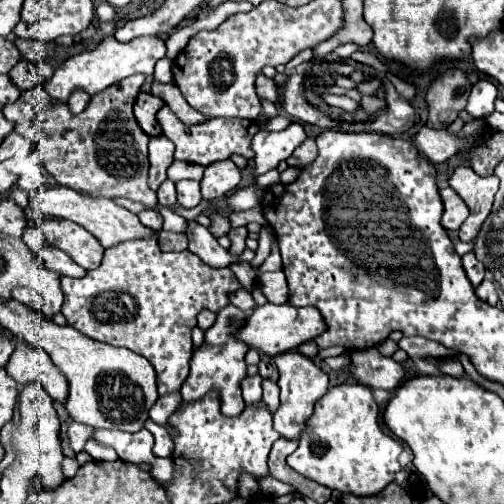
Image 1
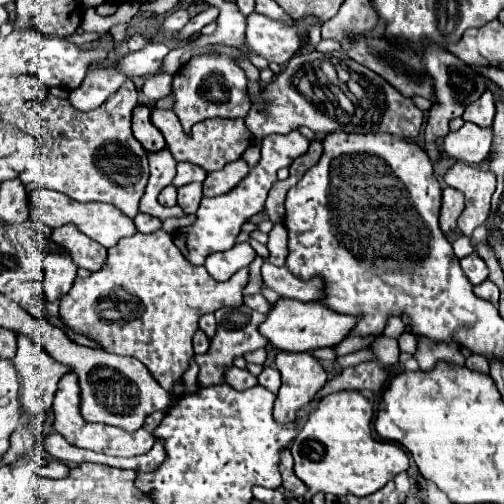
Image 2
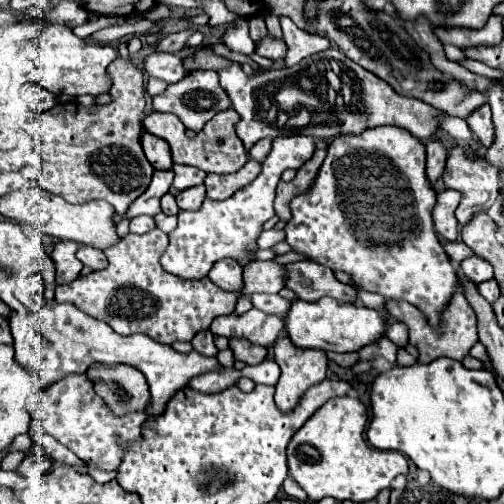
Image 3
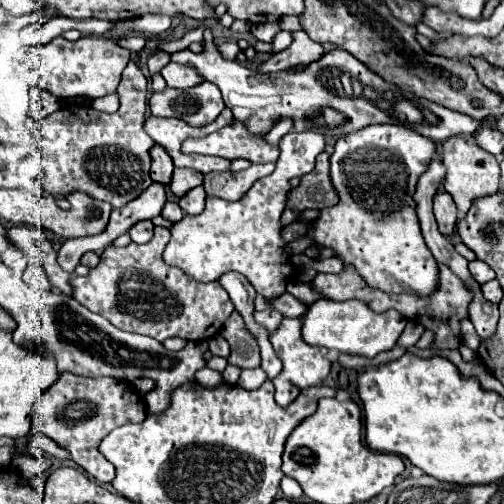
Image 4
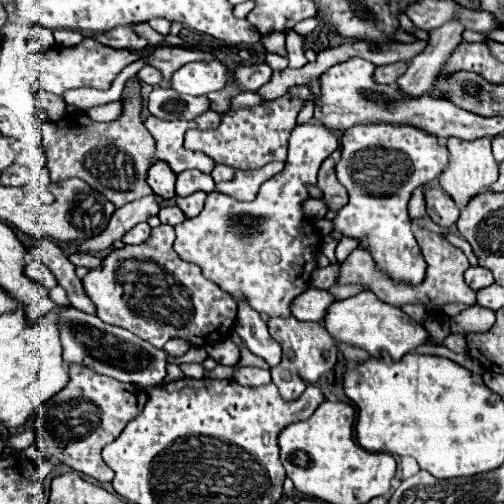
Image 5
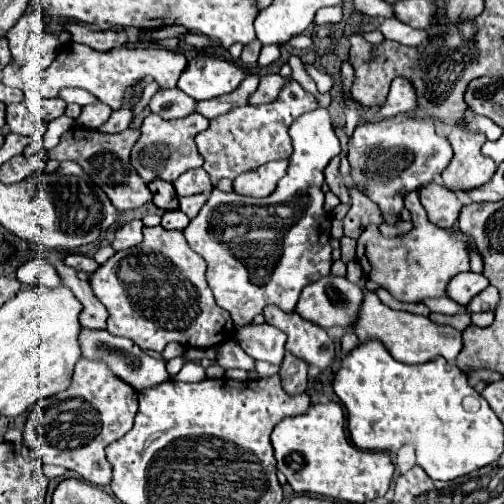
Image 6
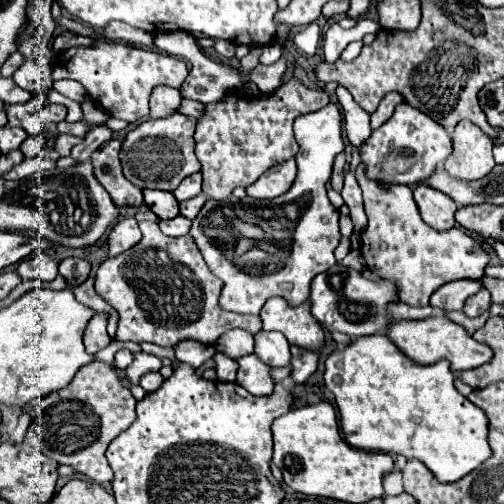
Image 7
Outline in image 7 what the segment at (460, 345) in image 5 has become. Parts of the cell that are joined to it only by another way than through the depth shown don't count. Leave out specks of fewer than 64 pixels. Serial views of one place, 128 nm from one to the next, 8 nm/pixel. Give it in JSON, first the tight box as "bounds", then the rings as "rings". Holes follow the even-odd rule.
{"bounds":[386,316,494,372],"rings":[[[436,316],[436,318],[426,318],[426,320],[402,320],[402,322],[392,322],[386,332],[396,344],[400,344],[400,350],[414,362],[418,364],[434,364],[442,358],[452,362],[452,370],[464,372],[464,370],[474,370],[480,368],[488,362],[492,362],[494,352],[488,344],[476,342],[462,326],[454,324],[446,316]]]}

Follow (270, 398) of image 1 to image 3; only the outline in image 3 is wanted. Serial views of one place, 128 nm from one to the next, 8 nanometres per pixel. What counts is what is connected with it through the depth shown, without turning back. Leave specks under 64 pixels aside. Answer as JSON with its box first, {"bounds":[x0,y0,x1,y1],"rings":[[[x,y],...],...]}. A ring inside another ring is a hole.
{"bounds":[242,360,280,386],"rings":[[[262,360],[260,364],[256,366],[246,366],[242,370],[242,376],[248,376],[252,378],[256,384],[270,384],[274,386],[278,382],[278,376],[280,376],[280,368],[274,360]]]}

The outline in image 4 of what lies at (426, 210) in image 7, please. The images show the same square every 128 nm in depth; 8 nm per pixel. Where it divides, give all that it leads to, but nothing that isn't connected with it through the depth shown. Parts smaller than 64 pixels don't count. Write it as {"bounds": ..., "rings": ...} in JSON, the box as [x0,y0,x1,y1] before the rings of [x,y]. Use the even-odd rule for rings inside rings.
{"bounds":[434,192,458,236],"rings":[[[438,192],[434,196],[434,216],[436,216],[440,232],[444,236],[452,236],[456,228],[456,220],[458,220],[458,210],[452,196],[448,196],[448,192]]]}

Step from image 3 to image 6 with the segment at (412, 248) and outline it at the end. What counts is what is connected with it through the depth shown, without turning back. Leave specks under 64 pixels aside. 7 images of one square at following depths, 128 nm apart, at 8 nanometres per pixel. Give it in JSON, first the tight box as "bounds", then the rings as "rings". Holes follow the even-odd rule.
{"bounds":[348,112,452,224],"rings":[[[404,112],[382,122],[356,126],[348,142],[348,162],[352,166],[352,180],[358,190],[376,202],[388,224],[398,222],[396,214],[404,208],[402,198],[410,190],[434,182],[446,164],[452,160],[452,146],[446,136],[436,132],[432,118],[422,118],[418,112]]]}

